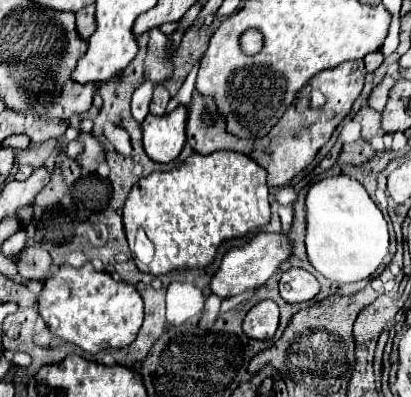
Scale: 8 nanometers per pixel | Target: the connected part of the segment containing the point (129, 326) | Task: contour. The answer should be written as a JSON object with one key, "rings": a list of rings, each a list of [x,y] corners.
{"rings":[[[64,263],[46,279],[38,297],[38,313],[52,335],[88,353],[100,353],[126,347],[136,339],[144,319],[144,303],[134,285],[114,281],[106,271],[96,271],[92,263],[82,267]]]}

